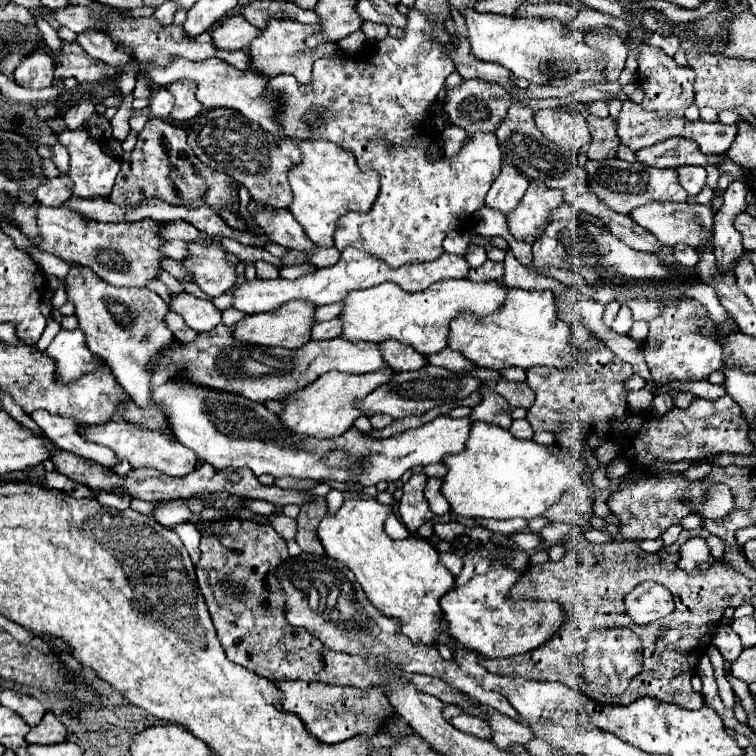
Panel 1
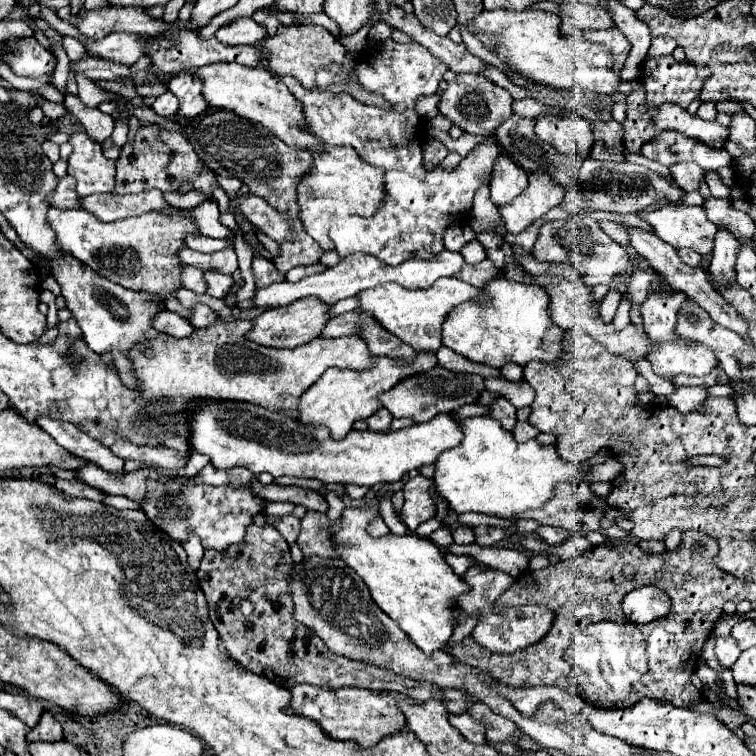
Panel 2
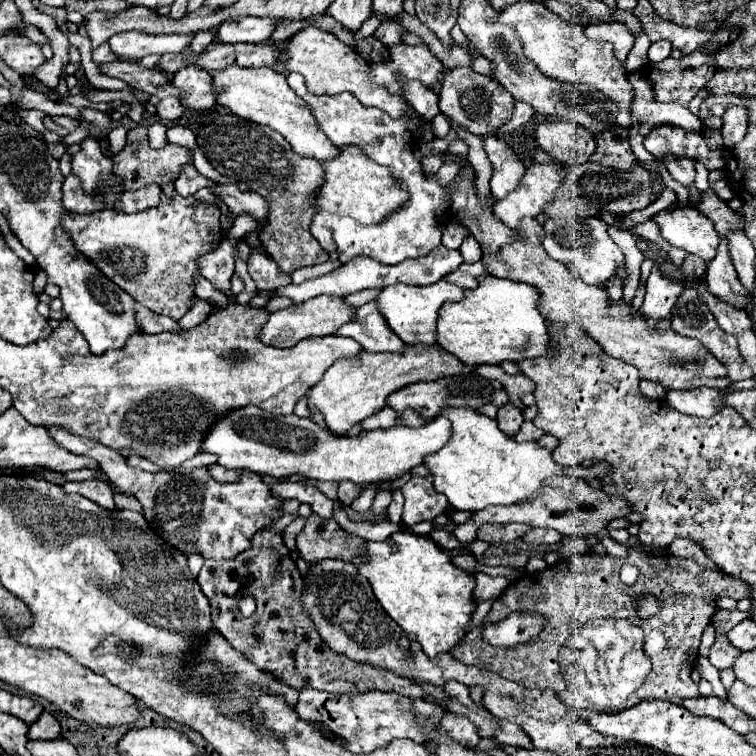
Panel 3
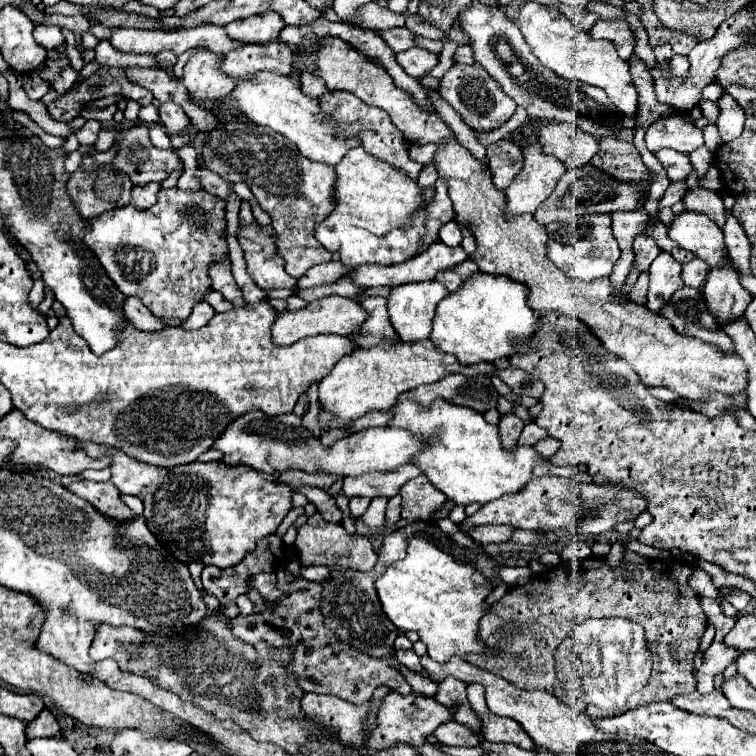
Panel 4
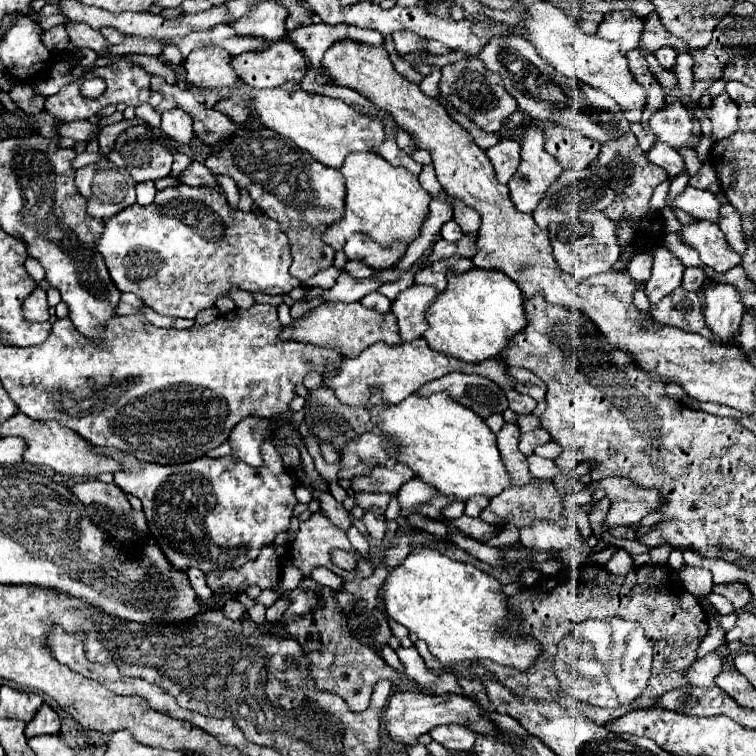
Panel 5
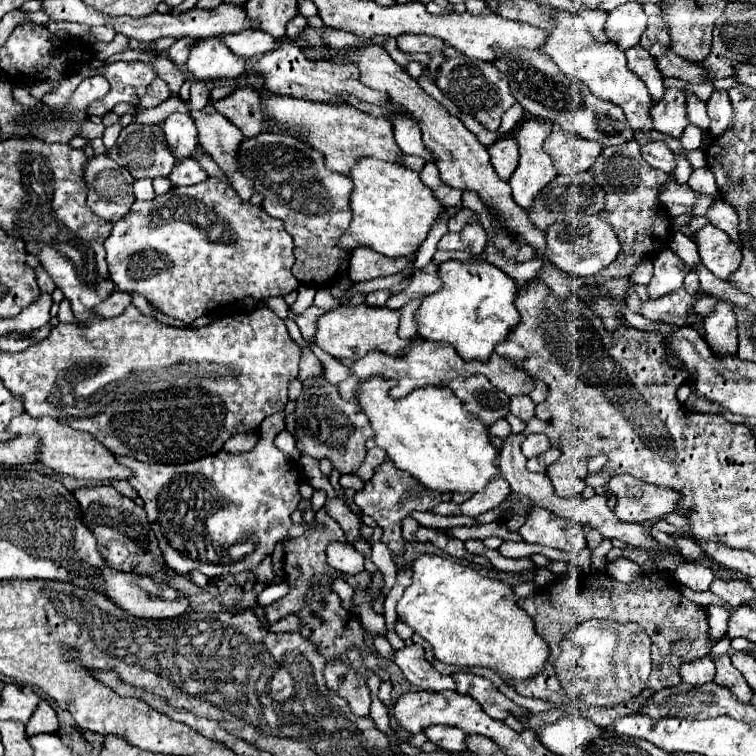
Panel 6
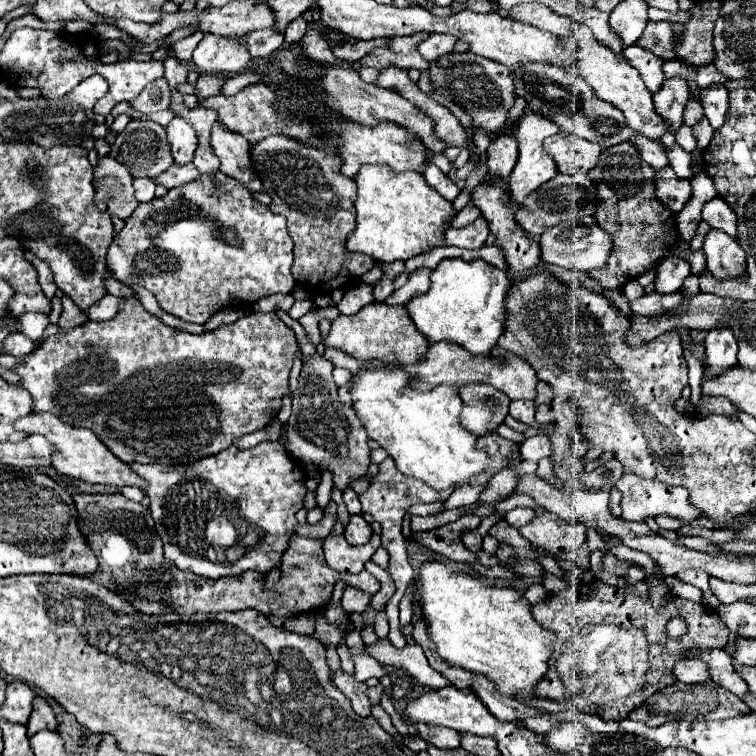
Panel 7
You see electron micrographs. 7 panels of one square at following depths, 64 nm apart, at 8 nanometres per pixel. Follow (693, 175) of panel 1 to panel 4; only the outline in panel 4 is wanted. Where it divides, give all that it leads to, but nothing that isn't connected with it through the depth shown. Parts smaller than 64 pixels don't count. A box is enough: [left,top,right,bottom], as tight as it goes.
[656,148,692,182]

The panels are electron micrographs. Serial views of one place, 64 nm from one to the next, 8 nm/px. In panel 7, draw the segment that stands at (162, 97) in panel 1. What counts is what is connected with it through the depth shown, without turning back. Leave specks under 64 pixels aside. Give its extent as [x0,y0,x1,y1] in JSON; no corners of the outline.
[166,116,198,166]

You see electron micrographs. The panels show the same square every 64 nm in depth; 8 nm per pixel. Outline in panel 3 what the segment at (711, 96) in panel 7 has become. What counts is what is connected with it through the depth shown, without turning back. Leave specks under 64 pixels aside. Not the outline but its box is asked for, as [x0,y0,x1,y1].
[722,106,748,150]

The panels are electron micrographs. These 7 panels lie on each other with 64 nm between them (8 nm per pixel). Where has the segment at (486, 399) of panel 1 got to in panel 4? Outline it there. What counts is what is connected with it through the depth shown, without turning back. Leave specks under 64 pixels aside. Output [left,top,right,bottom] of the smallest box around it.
[498,412,524,448]

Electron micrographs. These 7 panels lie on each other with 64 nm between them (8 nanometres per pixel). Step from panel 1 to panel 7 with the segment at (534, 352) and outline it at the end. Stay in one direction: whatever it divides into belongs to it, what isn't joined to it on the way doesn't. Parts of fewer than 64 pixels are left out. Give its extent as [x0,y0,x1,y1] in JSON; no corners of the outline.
[406,258,512,356]

